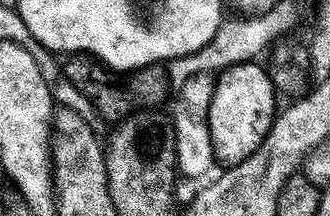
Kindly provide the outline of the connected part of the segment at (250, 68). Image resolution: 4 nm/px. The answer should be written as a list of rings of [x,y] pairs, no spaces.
[[[256,61],[231,66],[216,79],[217,91],[209,109],[209,131],[213,141],[213,157],[222,167],[232,168],[243,164],[267,140],[277,121],[279,93],[273,86],[270,71],[257,66]]]

